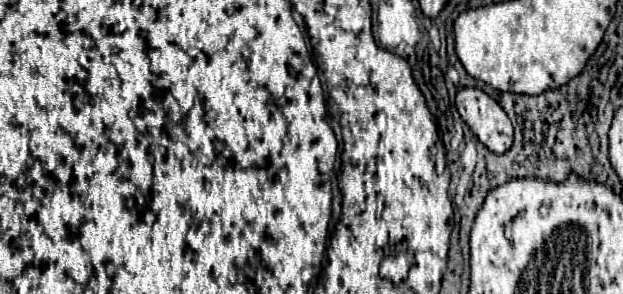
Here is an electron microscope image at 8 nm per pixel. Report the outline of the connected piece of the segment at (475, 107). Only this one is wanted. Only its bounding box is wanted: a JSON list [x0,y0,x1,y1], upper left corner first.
[456,87,512,153]

